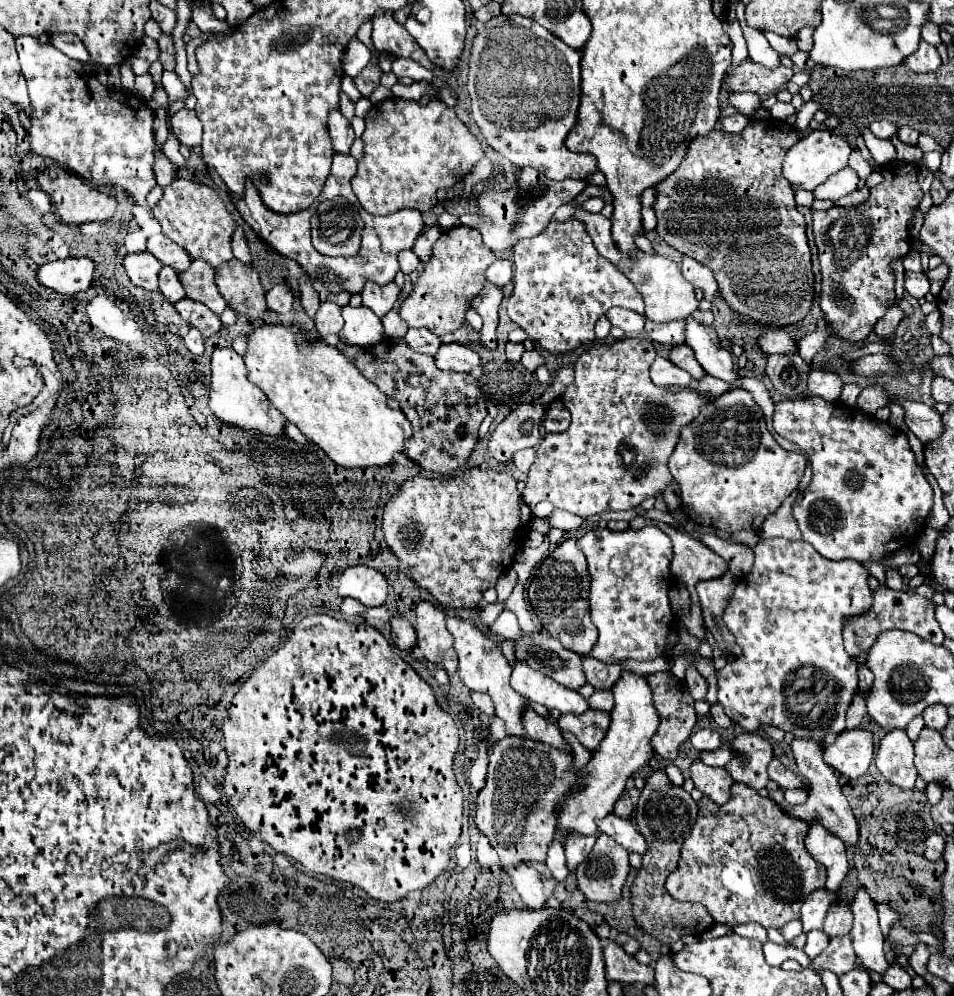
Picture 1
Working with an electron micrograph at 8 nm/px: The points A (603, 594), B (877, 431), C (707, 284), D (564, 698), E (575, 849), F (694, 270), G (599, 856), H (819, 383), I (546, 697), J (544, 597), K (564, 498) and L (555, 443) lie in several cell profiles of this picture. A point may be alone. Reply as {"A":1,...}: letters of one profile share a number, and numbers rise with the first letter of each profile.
{"A":1,"B":2,"C":3,"D":4,"E":5,"F":3,"G":6,"H":7,"I":4,"J":8,"K":9,"L":9}

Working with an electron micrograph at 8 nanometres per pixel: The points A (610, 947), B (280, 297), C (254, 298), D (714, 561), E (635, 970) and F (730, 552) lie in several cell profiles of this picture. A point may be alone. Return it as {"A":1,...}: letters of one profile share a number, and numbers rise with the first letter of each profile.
{"A":1,"B":2,"C":3,"D":4,"E":1,"F":5}

